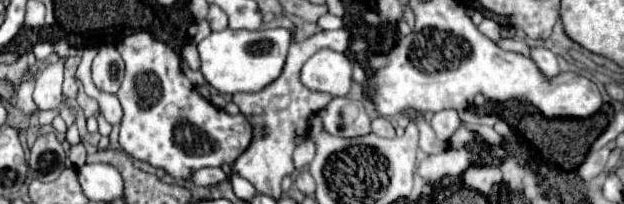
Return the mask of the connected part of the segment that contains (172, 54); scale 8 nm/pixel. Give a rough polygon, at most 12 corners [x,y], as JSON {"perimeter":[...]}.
{"perimeter":[[124,37],[116,93],[130,157],[188,179],[232,165],[244,115],[206,101],[178,53]]}

